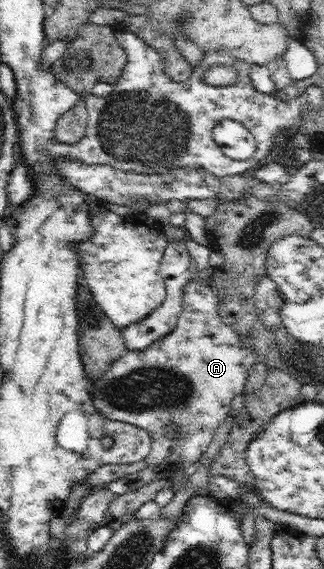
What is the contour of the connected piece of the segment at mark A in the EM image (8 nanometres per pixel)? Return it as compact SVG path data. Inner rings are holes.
M191 280L185 288L183 288L183 296L181 296L181 304L183 310L181 310L181 315L177 318L177 326L173 328L171 332L167 336L163 336L162 340L159 340L157 343L154 343L150 346L149 349L145 351L131 351L128 352L119 358L119 360L115 360L115 362L109 364L109 368L107 368L107 372L103 374L103 377L99 379L97 382L92 384L93 392L91 392L92 401L94 403L97 411L105 418L109 419L111 422L125 422L131 424L132 426L145 429L149 431L152 440L152 452L147 455L143 460L139 462L132 462L127 466L110 466L109 464L101 464L97 470L93 470L92 474L87 478L87 483L96 489L97 486L102 485L106 486L108 483L113 482L113 480L118 480L123 476L128 476L129 474L134 474L134 472L143 470L147 468L147 466L163 466L163 467L178 467L180 464L187 464L186 466L195 467L198 464L199 458L203 455L203 453L209 448L209 444L213 442L213 438L215 438L215 430L219 428L221 422L223 422L231 412L231 400L235 398L237 395L241 395L244 392L244 387L246 386L246 381L248 378L248 374L250 369L256 363L256 354L253 351L249 351L249 349L245 349L243 346L243 342L240 340L239 335L235 330L233 330L229 325L225 325L223 321L221 321L221 317L219 317L218 313L218 296L213 288L209 288L208 285L201 284L198 280ZM168 424L173 424L178 426L178 433L180 433L180 439L169 439L165 435L163 428Z

